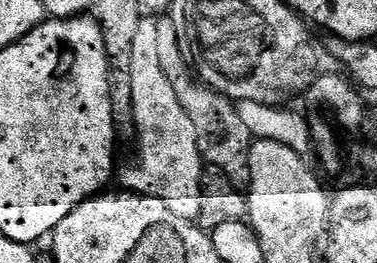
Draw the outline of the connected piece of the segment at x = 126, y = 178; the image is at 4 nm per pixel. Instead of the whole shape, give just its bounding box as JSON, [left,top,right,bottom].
[118,19,206,222]

